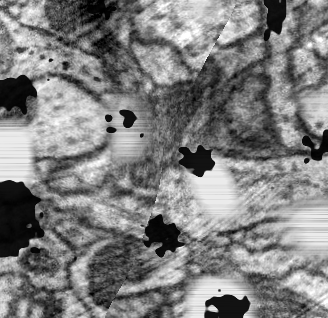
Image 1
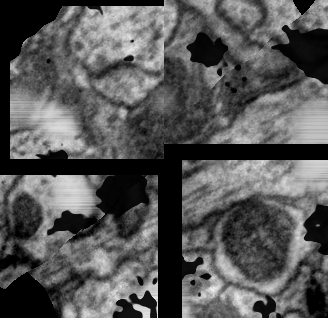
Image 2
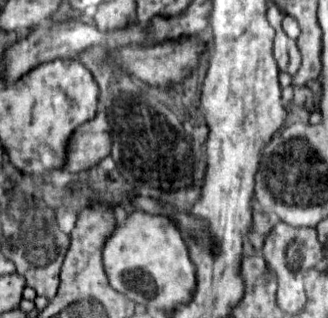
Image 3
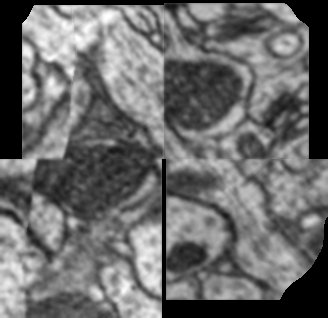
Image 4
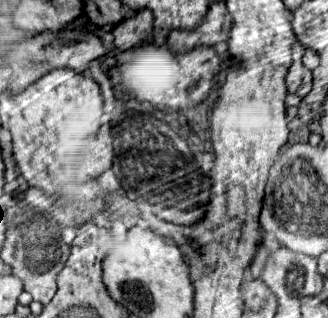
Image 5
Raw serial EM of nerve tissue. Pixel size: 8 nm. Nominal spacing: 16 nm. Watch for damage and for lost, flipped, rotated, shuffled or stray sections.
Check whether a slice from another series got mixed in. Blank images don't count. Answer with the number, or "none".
none

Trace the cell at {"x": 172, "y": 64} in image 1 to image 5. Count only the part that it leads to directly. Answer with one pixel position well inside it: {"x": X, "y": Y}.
{"x": 95, "y": 156}

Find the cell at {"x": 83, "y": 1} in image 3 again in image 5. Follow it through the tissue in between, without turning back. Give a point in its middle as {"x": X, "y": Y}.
{"x": 104, "y": 8}

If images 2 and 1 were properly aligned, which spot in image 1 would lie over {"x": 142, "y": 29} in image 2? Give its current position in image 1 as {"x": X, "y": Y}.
{"x": 208, "y": 25}

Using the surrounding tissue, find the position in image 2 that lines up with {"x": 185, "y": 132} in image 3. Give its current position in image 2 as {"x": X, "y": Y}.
{"x": 212, "y": 107}

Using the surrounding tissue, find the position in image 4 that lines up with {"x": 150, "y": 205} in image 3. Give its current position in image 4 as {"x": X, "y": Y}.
{"x": 130, "y": 216}

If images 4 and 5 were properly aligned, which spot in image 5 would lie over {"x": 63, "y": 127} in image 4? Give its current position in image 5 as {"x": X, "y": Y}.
{"x": 188, "y": 71}

